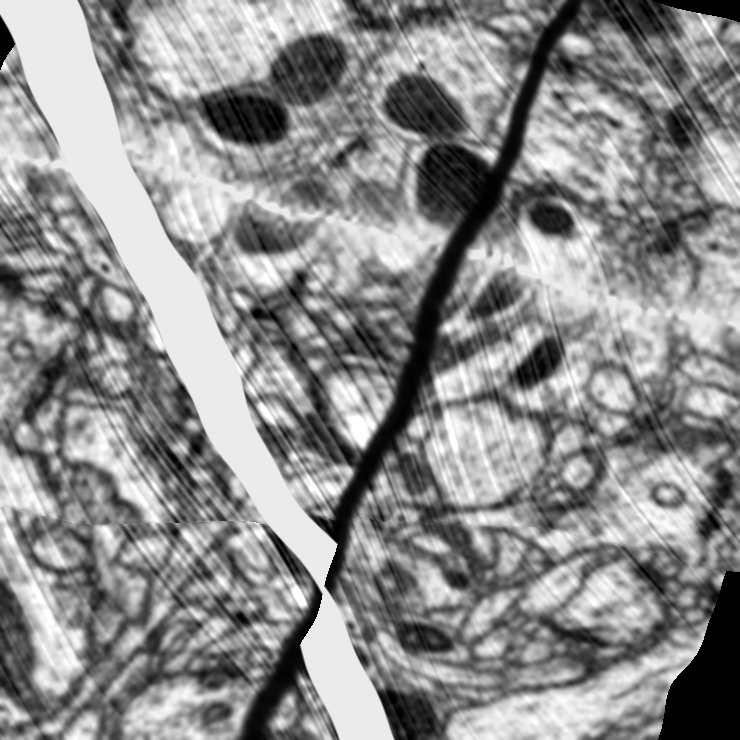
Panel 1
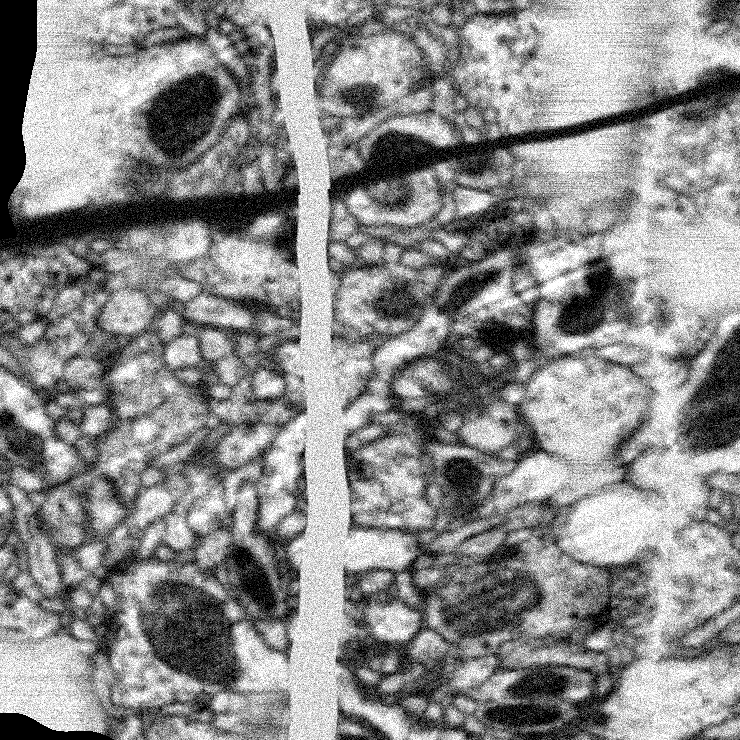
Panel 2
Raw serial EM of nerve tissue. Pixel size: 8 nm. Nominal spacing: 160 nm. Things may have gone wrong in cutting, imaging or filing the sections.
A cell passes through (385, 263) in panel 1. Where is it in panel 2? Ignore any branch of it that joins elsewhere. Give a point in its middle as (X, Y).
(380, 192)

